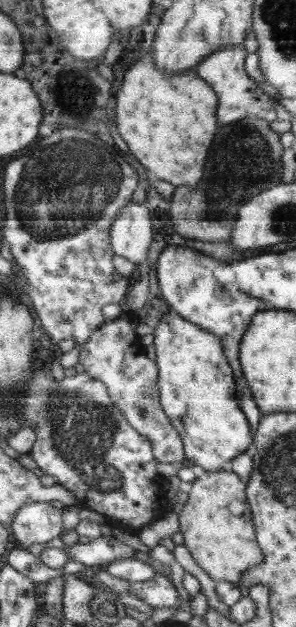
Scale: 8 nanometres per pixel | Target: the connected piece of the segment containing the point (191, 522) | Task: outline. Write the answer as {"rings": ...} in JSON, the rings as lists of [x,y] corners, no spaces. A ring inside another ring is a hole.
{"rings":[[[227,469],[206,471],[205,475],[192,482],[189,499],[183,506],[179,519],[179,532],[183,534],[184,546],[191,553],[195,562],[203,569],[213,581],[225,581],[238,585],[242,580],[243,573],[253,569],[253,567],[264,561],[264,554],[260,550],[257,542],[252,522],[252,512],[249,510],[250,504],[245,498],[245,484],[239,480],[240,475],[229,472]],[[241,498],[241,510],[239,514],[231,514],[229,504]]]}

